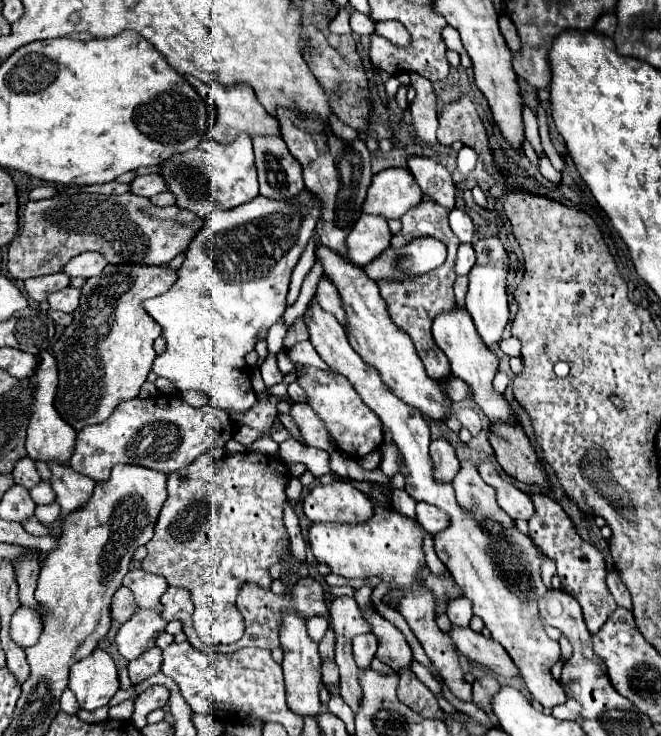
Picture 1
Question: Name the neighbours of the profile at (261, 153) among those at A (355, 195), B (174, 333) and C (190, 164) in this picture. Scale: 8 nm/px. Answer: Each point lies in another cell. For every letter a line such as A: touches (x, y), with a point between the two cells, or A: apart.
A: touches (295, 158)
B: touches (281, 199)
C: touches (255, 165)

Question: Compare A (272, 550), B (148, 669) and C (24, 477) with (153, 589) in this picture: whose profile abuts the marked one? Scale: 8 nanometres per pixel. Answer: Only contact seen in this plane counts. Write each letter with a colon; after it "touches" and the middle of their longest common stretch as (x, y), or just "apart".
A: touches (157, 574)
B: touches (142, 652)
C: apart

